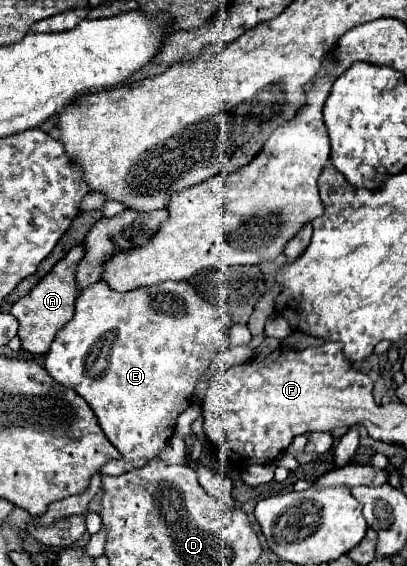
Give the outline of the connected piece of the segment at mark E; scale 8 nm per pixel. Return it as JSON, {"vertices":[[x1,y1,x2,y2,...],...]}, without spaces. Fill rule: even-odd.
{"vertices":[[99,280,77,296,75,314,55,334,45,358,45,370,59,384,73,388,91,406,103,434,121,452,121,460,105,464,101,470,103,474,125,474,143,468,149,460,159,456,173,436,177,416,189,406,197,380,211,364,217,350,229,346,231,326,231,316,221,306,197,296,187,282,169,280,167,286,115,292]]}

